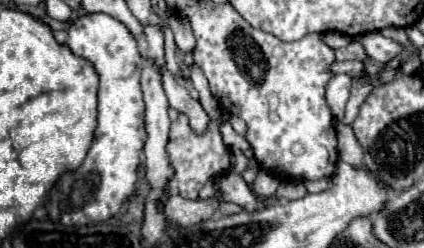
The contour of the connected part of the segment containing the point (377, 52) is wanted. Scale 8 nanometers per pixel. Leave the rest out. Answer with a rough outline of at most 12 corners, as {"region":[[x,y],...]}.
{"region":[[380,32],[358,40],[376,62],[388,62],[404,46]]}

